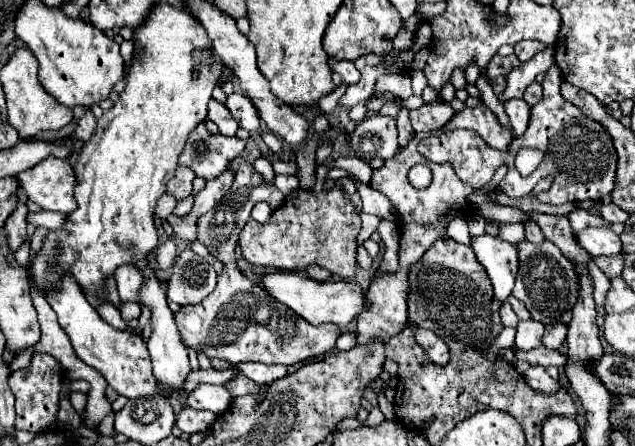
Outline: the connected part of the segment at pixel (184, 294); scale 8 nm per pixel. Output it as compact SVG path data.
M183 250L171 268L167 298L179 306L199 304L217 284L215 270L193 250Z

